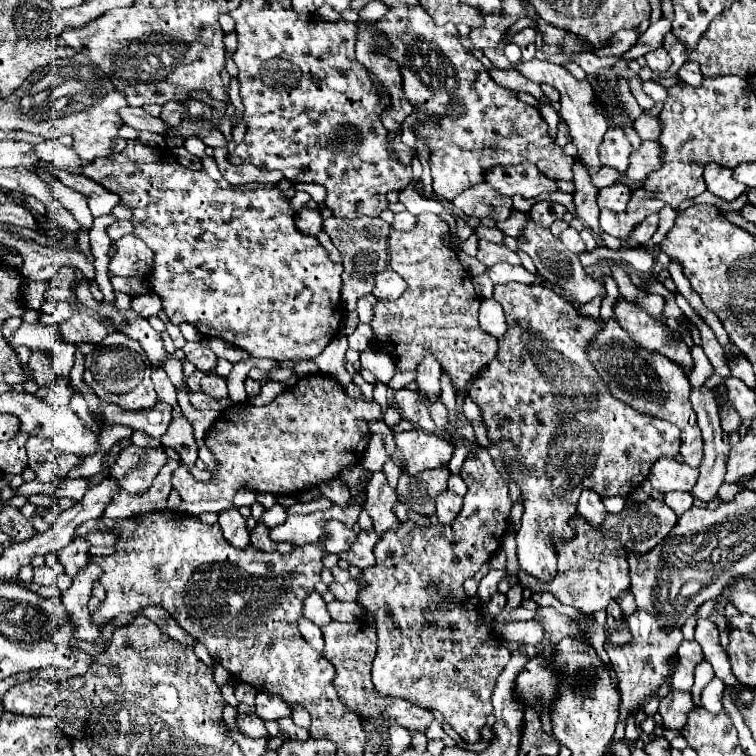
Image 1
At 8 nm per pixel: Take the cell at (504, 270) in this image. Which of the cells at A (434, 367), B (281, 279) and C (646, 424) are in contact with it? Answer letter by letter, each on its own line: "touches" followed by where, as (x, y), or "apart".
A: apart
B: apart
C: touches (514, 281)

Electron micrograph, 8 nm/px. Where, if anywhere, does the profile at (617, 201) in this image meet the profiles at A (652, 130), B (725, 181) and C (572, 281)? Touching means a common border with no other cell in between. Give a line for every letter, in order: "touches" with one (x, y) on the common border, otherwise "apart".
A: apart
B: apart
C: apart

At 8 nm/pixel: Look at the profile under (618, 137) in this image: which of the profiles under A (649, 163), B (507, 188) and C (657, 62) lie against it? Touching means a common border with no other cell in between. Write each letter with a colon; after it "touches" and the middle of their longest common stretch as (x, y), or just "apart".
A: touches (628, 161)
B: apart
C: apart

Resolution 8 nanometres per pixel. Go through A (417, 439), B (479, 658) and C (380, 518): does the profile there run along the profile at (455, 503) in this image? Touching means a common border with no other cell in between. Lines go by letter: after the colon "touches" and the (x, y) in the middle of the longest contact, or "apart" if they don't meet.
A: apart
B: touches (455, 517)
C: apart

